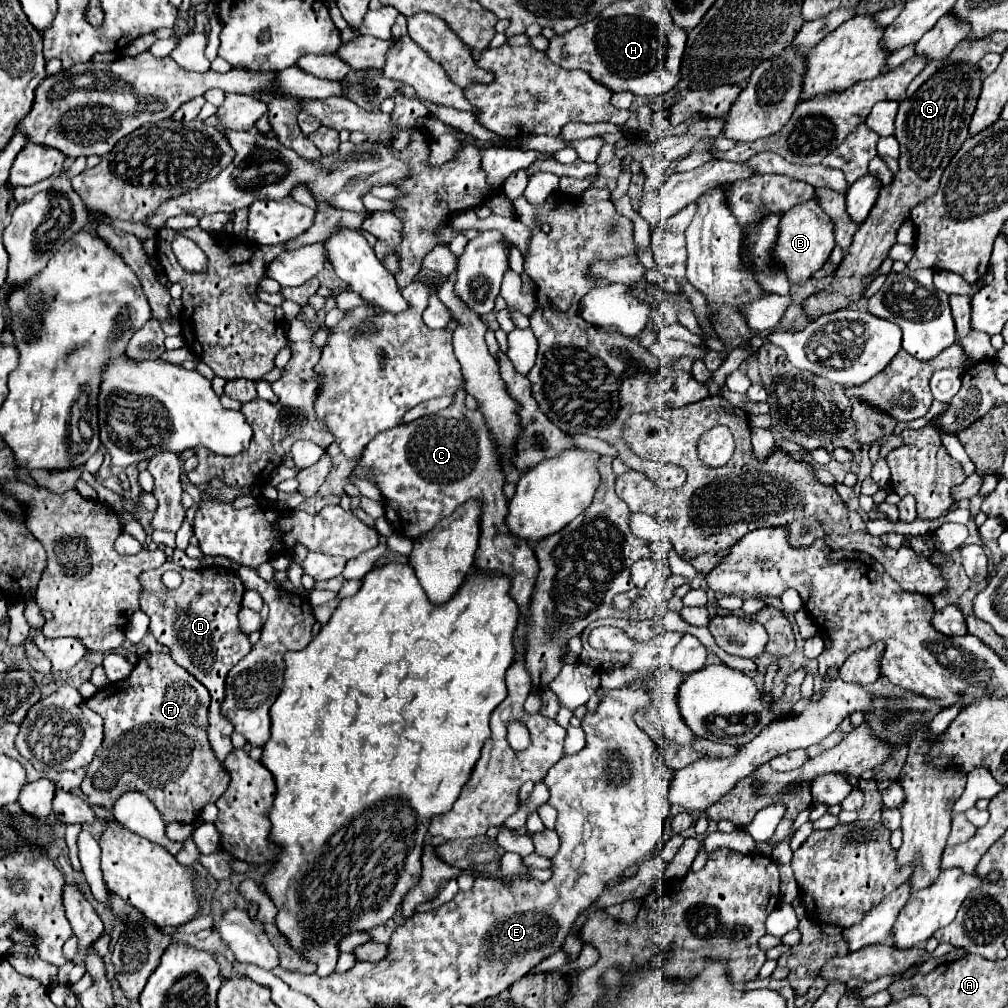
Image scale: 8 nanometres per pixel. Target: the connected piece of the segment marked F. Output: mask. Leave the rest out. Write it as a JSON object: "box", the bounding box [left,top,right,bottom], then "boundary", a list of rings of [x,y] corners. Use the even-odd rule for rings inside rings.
{"box":[81,652,229,824],"boundary":[[[149,652],[147,656],[143,656],[143,658],[137,662],[137,666],[135,666],[133,672],[129,674],[129,678],[125,678],[123,682],[117,682],[117,684],[113,684],[113,686],[107,684],[107,686],[101,688],[95,696],[91,696],[91,698],[87,700],[87,706],[105,720],[105,740],[103,740],[101,748],[97,750],[93,762],[85,768],[87,774],[85,774],[85,778],[83,778],[81,792],[87,796],[89,804],[93,804],[93,806],[105,806],[105,808],[111,810],[115,798],[119,798],[123,792],[127,792],[127,790],[139,790],[139,792],[143,792],[143,794],[149,796],[149,800],[151,800],[151,802],[157,806],[157,810],[163,814],[165,822],[185,822],[185,824],[195,822],[195,820],[199,818],[203,806],[215,802],[215,800],[227,790],[227,786],[229,786],[229,774],[223,770],[223,766],[221,766],[219,760],[215,758],[215,754],[213,754],[213,750],[211,750],[211,744],[209,744],[209,738],[207,738],[209,702],[211,702],[209,690],[207,690],[193,674],[189,674],[185,668],[181,668],[177,662],[173,662],[169,652],[153,652],[153,654]]]}

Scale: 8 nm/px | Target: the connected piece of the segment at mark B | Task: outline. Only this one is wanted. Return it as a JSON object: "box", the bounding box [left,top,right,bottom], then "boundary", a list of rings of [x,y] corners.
{"box":[775,196,835,284],"boundary":[[[815,196],[807,202],[799,202],[797,206],[793,206],[791,210],[787,210],[783,214],[783,222],[779,224],[779,246],[775,246],[775,258],[779,258],[779,262],[783,262],[783,268],[787,270],[791,284],[801,284],[815,270],[819,270],[827,262],[833,246],[835,246],[835,222],[825,214],[825,210],[819,206],[819,200]]]}

